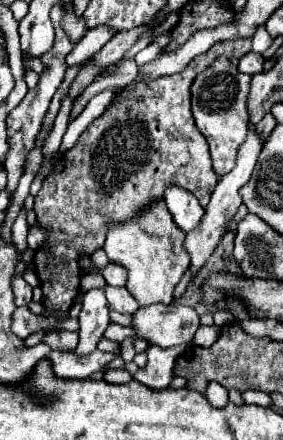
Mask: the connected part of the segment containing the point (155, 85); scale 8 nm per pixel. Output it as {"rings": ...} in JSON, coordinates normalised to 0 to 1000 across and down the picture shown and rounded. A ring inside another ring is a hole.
{"rings":[[[837,86],[837,91],[795,91],[781,100],[760,100],[739,118],[696,127],[675,136],[668,150],[654,150],[640,164],[611,173],[562,173],[527,186],[463,186],[435,200],[428,218],[350,264],[329,273],[322,286],[300,291],[300,300],[279,309],[272,327],[230,345],[223,364],[194,377],[194,386],[152,409],[152,423],[138,441],[124,445],[124,486],[131,505],[180,523],[173,545],[152,555],[152,564],[131,564],[117,605],[145,636],[152,655],[152,691],[173,705],[173,718],[194,718],[223,727],[237,718],[237,705],[258,695],[258,682],[279,664],[279,577],[307,573],[329,577],[343,564],[371,550],[378,505],[420,505],[477,491],[512,464],[555,455],[576,445],[583,423],[625,418],[668,436],[682,436],[710,468],[724,473],[739,464],[746,436],[767,418],[767,395],[753,391],[739,332],[724,309],[710,309],[703,291],[689,286],[682,259],[675,259],[675,209],[668,195],[682,191],[689,173],[717,164],[767,127],[866,127],[887,118],[887,86]]]}

